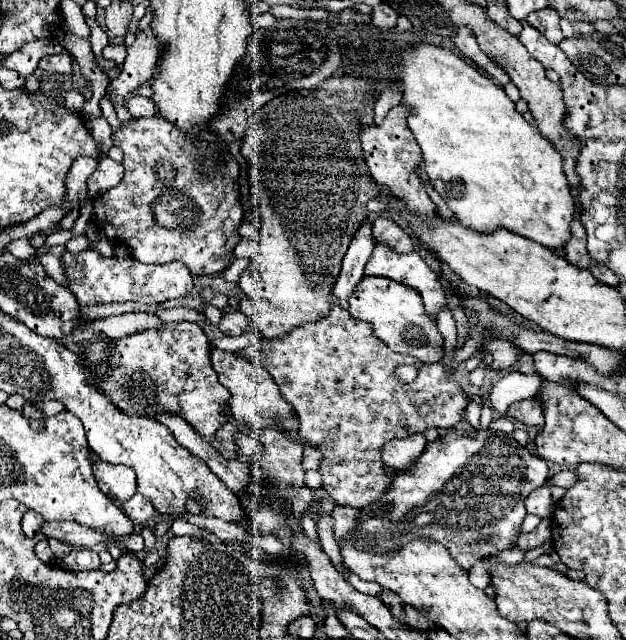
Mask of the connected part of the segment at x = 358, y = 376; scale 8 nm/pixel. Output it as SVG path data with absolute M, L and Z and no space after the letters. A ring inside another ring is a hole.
M333 305L323 321L303 323L285 335L285 339L271 339L267 343L249 345L243 351L237 351L239 359L251 361L263 367L273 381L277 383L283 399L293 405L299 417L299 435L307 441L307 445L319 449L323 453L323 463L319 473L323 477L323 489L333 497L337 505L349 507L365 507L379 497L383 497L391 477L383 471L381 449L391 439L401 439L411 433L423 433L425 429L449 429L465 419L465 407L469 397L465 391L445 373L445 367L425 365L415 357L393 353L381 339L373 335L373 329L365 321L357 321L349 315L345 307ZM397 365L415 365L419 375L413 383L403 385L393 377L393 369Z

